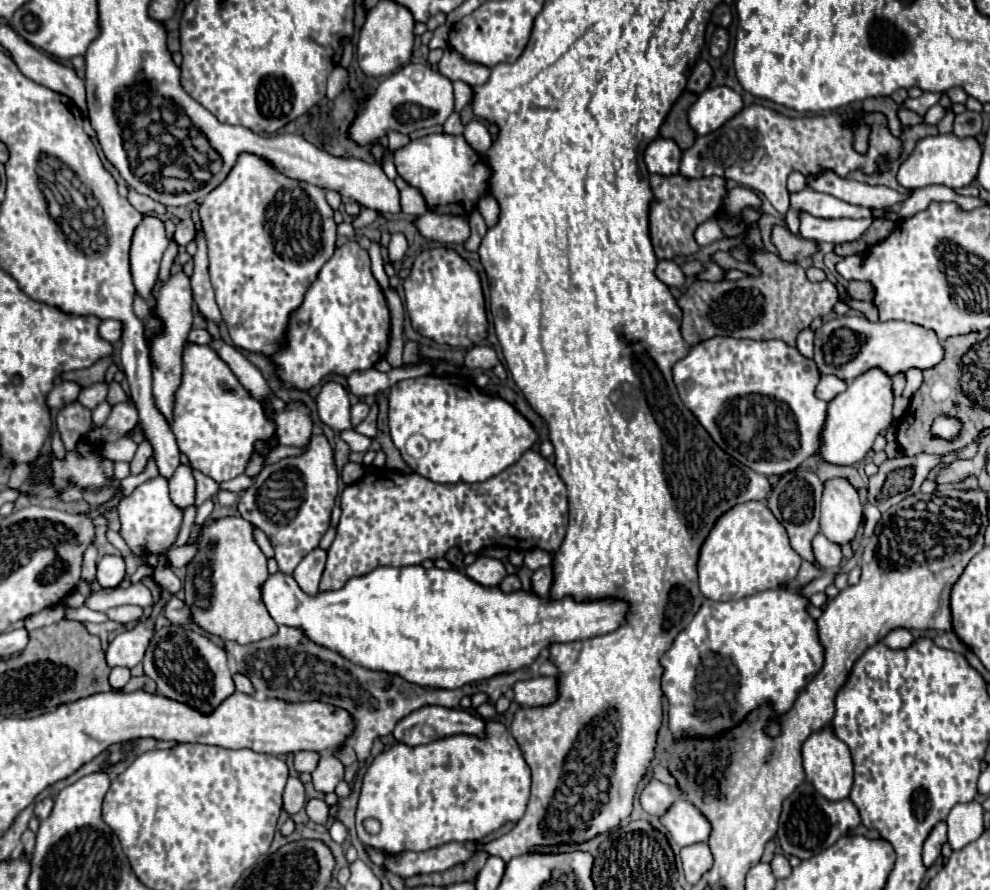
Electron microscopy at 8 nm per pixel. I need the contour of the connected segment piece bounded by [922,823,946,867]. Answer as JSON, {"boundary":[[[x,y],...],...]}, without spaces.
{"boundary":[[[938,823],[938,827],[934,827],[934,831],[928,835],[926,843],[924,843],[924,865],[930,867],[938,857],[940,857],[940,849],[946,843],[946,825]]]}

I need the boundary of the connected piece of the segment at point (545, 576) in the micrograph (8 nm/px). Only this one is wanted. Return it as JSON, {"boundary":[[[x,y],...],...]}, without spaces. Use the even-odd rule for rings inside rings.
{"boundary":[[[540,567],[532,575],[532,593],[538,597],[548,597],[552,585],[552,567]]]}

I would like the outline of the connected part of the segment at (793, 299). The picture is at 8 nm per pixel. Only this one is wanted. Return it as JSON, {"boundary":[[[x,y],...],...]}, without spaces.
{"boundary":[[[758,227],[748,233],[748,245],[758,249],[754,263],[762,269],[760,277],[746,277],[738,281],[696,281],[678,299],[684,311],[682,337],[688,347],[710,337],[736,337],[736,339],[782,339],[786,345],[796,345],[796,337],[806,329],[812,319],[832,313],[838,301],[838,291],[830,281],[812,283],[806,277],[806,269],[798,263],[786,263],[780,257],[764,251]]]}

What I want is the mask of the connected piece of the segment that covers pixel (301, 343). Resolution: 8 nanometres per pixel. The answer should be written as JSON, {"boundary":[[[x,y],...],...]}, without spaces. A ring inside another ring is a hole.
{"boundary":[[[350,241],[336,249],[308,289],[302,307],[292,313],[288,349],[274,355],[278,377],[284,387],[308,391],[328,373],[348,377],[358,369],[370,369],[388,351],[388,333],[390,311],[382,289],[372,277],[370,257],[356,241]]]}

